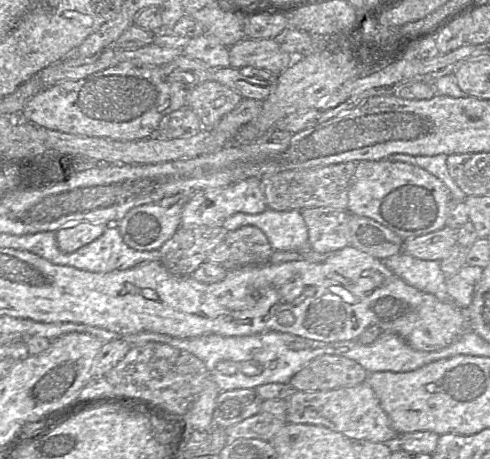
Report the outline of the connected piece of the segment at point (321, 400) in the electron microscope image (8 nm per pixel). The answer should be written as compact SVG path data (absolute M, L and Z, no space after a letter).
M366 382L331 390L295 391L288 398L285 418L289 423L325 426L351 440L384 443L398 435L374 390Z

